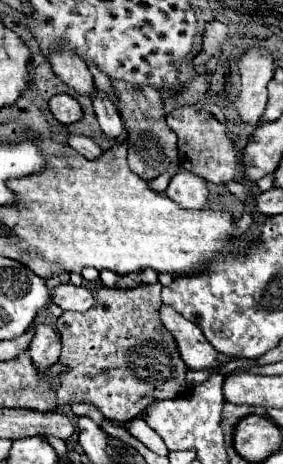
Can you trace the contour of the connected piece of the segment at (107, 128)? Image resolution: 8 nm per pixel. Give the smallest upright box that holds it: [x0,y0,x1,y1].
[93,91,127,141]

